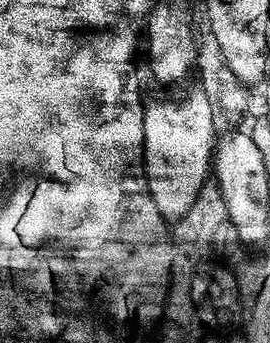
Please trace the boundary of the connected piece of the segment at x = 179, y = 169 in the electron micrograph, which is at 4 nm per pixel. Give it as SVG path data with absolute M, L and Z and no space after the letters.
M203 87L190 91L180 100L162 98L145 118L146 179L156 200L156 208L168 224L177 224L192 210L200 192L208 184L217 147L215 124L207 92Z

